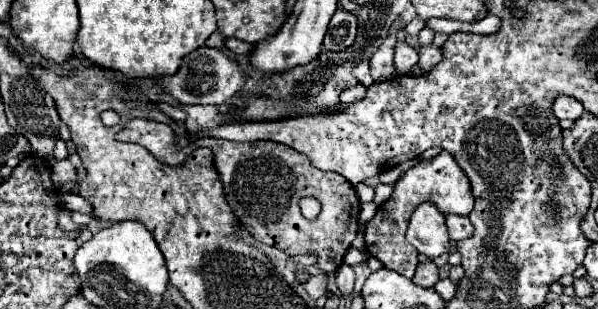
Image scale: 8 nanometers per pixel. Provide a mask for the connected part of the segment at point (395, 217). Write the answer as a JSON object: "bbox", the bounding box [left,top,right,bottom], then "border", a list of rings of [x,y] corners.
{"bbox":[365,151,475,277],"border":[[[441,151],[433,159],[419,161],[415,167],[411,167],[397,183],[395,191],[389,201],[383,203],[383,207],[377,211],[377,215],[367,223],[365,229],[365,247],[369,255],[377,257],[387,269],[393,269],[401,273],[403,277],[413,277],[419,261],[417,255],[419,251],[405,243],[405,231],[407,231],[407,221],[415,207],[423,201],[433,201],[443,213],[457,213],[457,215],[469,215],[475,205],[475,197],[471,193],[471,183],[463,169],[457,165],[457,161],[447,153]]]}

